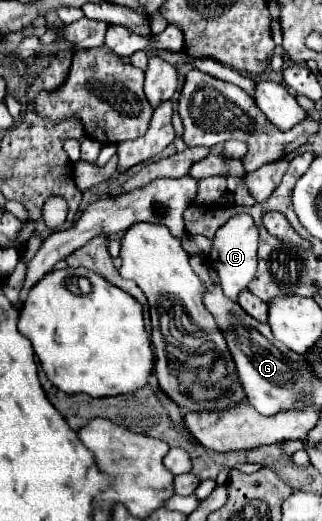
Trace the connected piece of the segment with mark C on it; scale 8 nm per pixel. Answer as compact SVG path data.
M237 214L237 216L229 218L217 230L217 234L213 238L213 250L211 250L209 264L213 266L213 270L217 270L225 296L233 298L233 302L237 302L237 296L241 294L241 290L245 290L247 284L255 276L257 242L259 242L259 232L257 232L257 226L255 226L255 222L253 222L253 218L249 214Z

